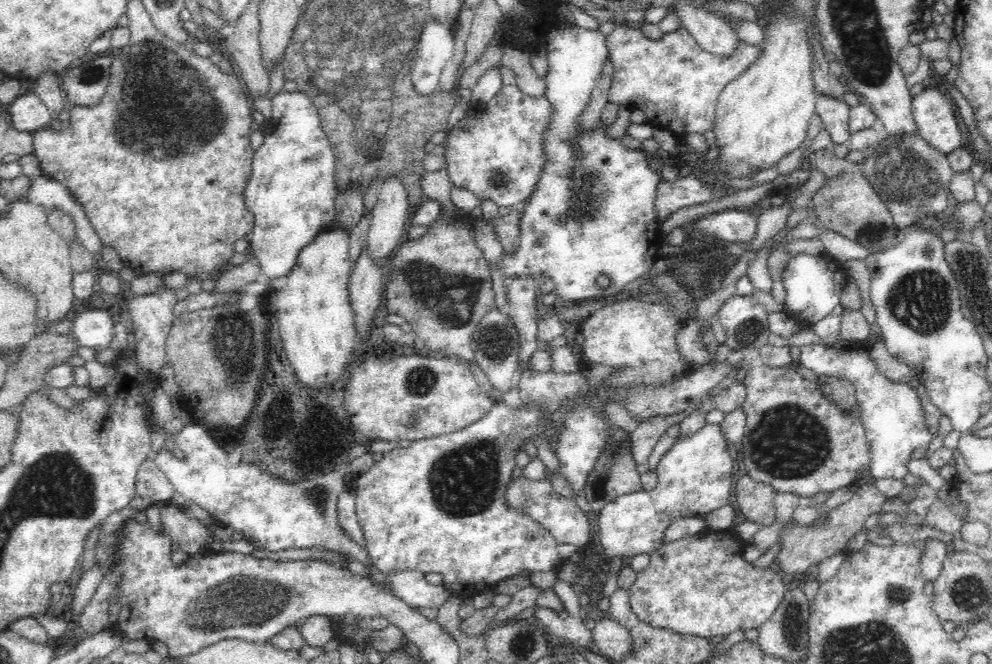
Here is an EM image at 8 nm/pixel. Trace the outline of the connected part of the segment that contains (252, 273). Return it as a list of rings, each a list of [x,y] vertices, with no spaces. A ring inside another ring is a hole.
[[[249,255],[249,260],[238,266],[228,268],[215,282],[214,292],[239,291],[246,284],[263,278],[261,267],[255,258]]]

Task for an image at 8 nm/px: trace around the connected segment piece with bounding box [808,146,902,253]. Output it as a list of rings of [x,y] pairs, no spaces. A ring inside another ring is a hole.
[[[831,146],[814,151],[810,156],[808,166],[816,167],[823,181],[823,186],[816,191],[812,202],[819,222],[871,253],[897,245],[902,238],[900,230],[897,230],[887,204],[881,200],[881,195],[873,189],[872,183],[863,174],[862,165],[836,157]]]

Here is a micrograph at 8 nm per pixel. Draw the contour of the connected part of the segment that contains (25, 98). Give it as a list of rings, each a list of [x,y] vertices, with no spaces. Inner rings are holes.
[[[32,90],[25,92],[10,104],[10,116],[16,130],[40,130],[50,125],[51,116],[42,99]]]

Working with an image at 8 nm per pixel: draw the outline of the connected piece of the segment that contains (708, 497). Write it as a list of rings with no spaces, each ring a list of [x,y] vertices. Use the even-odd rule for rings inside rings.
[[[706,424],[698,431],[682,436],[673,444],[672,448],[661,457],[656,470],[658,483],[651,491],[638,490],[632,494],[624,494],[606,503],[598,514],[600,524],[600,542],[608,558],[622,556],[633,558],[642,552],[654,553],[664,545],[664,531],[676,518],[690,516],[704,516],[712,510],[728,503],[732,478],[734,475],[734,460],[730,457],[725,434],[720,424]]]

